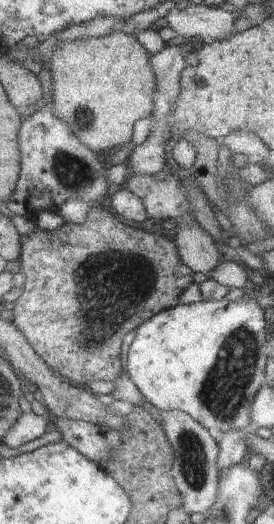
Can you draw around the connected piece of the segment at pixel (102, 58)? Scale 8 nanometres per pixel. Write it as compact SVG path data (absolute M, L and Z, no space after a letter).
M129 34L71 42L49 58L57 118L63 118L79 140L98 155L107 155L133 140L135 124L155 110L157 78L144 46Z

